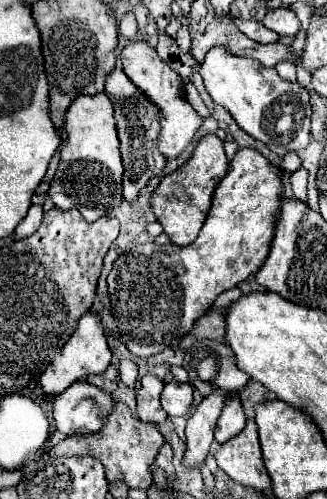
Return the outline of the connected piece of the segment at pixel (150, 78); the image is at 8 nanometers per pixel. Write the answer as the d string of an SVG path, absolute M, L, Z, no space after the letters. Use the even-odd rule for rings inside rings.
M134 41L134 43L126 45L122 49L120 57L122 57L124 73L136 83L138 89L142 89L160 107L162 131L160 131L160 137L158 137L158 149L166 155L166 159L174 159L176 155L180 155L190 145L194 133L202 125L202 117L186 101L178 73L166 61L162 61L146 41Z

